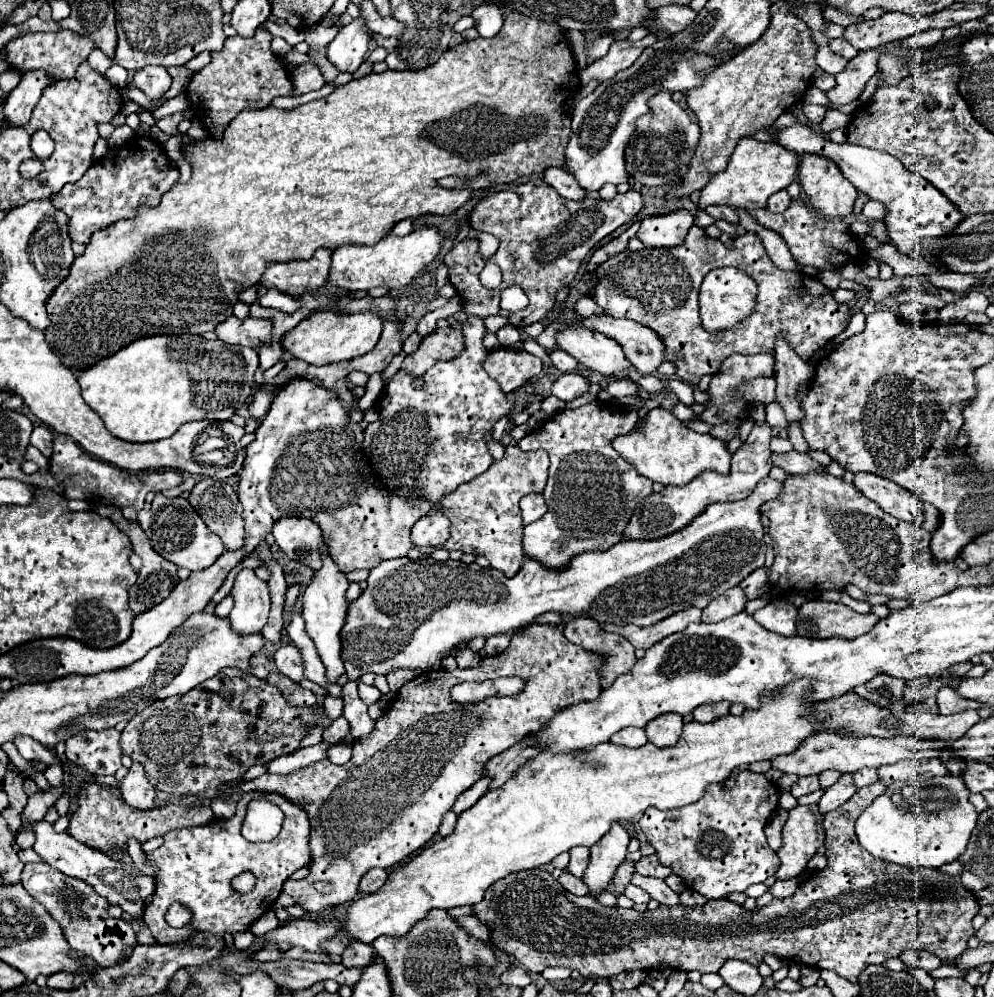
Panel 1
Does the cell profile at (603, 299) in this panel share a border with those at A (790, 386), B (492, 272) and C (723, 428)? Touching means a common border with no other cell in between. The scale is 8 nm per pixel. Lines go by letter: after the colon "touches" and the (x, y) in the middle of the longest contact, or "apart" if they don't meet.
A: touches (790, 347)
B: apart
C: touches (743, 354)

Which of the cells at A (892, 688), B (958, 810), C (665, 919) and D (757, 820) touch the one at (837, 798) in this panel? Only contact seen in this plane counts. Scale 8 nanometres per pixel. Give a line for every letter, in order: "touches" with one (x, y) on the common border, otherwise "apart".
A: apart
B: apart
C: touches (842, 804)
D: apart

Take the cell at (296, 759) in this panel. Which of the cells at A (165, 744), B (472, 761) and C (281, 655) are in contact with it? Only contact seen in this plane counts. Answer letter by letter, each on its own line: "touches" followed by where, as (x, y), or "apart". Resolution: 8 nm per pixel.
A: touches (281, 755)
B: touches (297, 769)
C: apart

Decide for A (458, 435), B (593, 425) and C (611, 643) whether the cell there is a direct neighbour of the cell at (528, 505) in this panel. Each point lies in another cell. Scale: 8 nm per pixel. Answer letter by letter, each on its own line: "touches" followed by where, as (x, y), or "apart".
A: apart
B: touches (541, 515)
C: apart

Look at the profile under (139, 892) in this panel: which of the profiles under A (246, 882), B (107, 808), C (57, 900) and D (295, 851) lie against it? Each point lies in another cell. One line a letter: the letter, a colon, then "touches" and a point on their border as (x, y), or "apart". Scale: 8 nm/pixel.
A: apart
B: touches (90, 846)
C: touches (78, 879)
D: touches (154, 884)

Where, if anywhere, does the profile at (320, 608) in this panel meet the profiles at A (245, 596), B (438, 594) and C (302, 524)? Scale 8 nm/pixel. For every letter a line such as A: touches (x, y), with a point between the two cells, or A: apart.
A: apart
B: touches (340, 634)
C: touches (321, 559)

